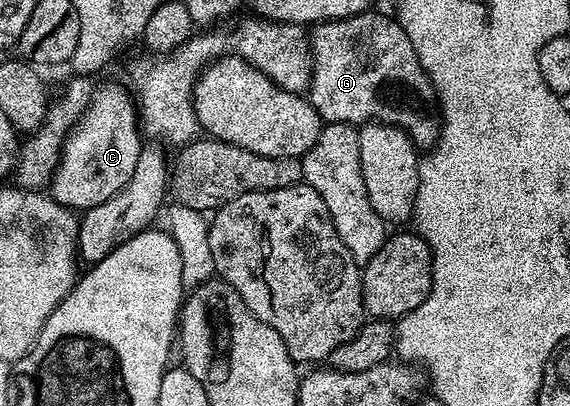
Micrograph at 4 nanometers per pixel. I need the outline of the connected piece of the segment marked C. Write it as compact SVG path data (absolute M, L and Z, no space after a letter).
M105 84L102 88L100 85L61 147L61 161L53 172L51 192L54 197L63 198L70 209L84 210L107 202L135 174L143 133L134 97L126 89L125 92L117 84Z

